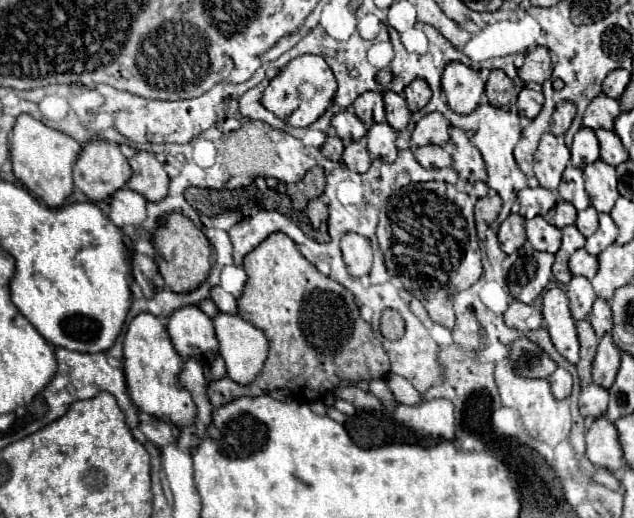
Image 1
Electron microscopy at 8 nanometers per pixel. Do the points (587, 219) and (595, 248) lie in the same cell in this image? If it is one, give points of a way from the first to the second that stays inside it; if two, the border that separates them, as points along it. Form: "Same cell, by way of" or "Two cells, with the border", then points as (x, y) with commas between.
Two cells, with the border (587, 239), (590, 236), (592, 236), (592, 234), (594, 234), (594, 232), (596, 232), (596, 230), (598, 230), (599, 228), (599, 213)

